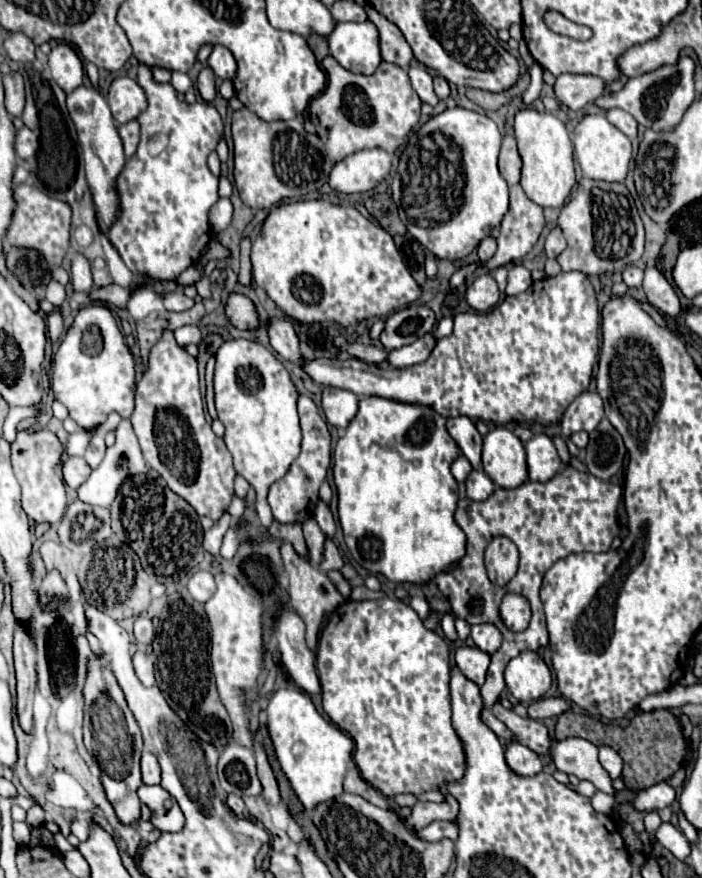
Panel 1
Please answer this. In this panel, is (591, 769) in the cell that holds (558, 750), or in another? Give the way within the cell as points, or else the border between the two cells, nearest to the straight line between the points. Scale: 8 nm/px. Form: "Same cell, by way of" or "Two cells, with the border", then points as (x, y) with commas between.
Same cell, by way of (576, 750)

